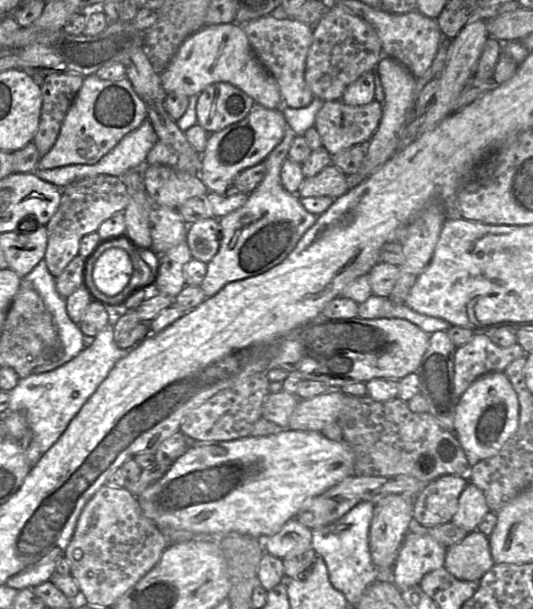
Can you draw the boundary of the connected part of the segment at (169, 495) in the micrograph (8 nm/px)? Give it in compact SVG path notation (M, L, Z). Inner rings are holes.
M280 429L277 433L263 437L245 437L230 441L217 441L208 443L195 443L189 446L156 482L147 487L139 496L138 502L143 513L150 518L159 528L183 529L195 533L207 533L223 536L229 532L238 532L252 537L271 536L276 534L281 527L294 519L304 502L309 498L318 496L336 485L343 479L354 474L355 454L343 441L333 441L317 431L296 431Z

